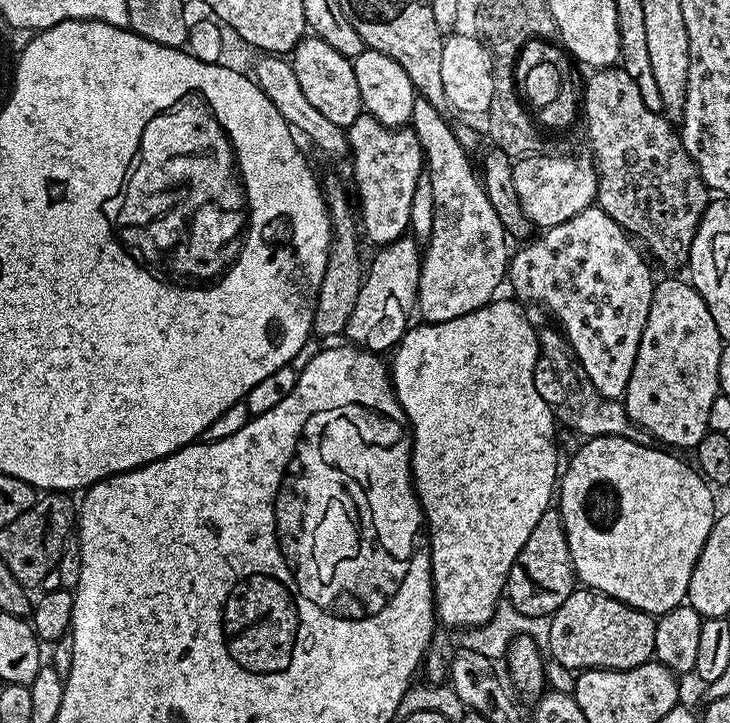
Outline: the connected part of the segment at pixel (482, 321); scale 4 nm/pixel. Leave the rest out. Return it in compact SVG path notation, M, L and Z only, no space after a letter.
M493 299L480 309L458 318L451 318L449 321L437 324L420 322L409 327L390 356L392 386L396 389L396 397L406 414L412 434L412 485L416 487L420 509L424 511L428 544L432 547L432 591L436 594L436 619L443 627L445 624L446 627L458 628L457 630L470 629L489 622L496 604L505 595L510 566L514 566L518 550L526 546L526 538L530 538L538 518L542 518L544 511L553 503L554 493L558 488L558 468L556 472L558 421L554 415L553 405L548 405L543 394L536 389L536 360L541 359L536 328L528 321L523 303L515 299L512 299L513 301L500 299Z

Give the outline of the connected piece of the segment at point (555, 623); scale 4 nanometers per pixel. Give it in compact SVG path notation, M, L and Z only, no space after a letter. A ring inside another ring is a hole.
M580 586L547 621L549 640L546 650L552 654L551 659L555 663L576 674L586 668L630 670L653 659L656 622L657 617L649 612L626 606L626 602L618 602L618 598Z

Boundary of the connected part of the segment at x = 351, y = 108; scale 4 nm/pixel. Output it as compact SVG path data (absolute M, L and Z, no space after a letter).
M308 34L292 49L290 59L294 74L298 74L298 82L302 85L302 94L306 94L306 102L311 102L314 110L326 114L330 122L342 129L347 129L349 124L353 124L362 115L358 81L354 79L349 57L338 54L338 50L322 42L322 38Z

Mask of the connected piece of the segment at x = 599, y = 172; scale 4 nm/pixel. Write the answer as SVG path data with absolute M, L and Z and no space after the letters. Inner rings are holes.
M613 66L611 68L597 69L588 80L585 79L582 88L582 118L588 123L589 136L587 143L592 148L590 153L591 159L596 166L596 199L595 203L610 218L614 218L614 222L618 222L618 226L623 228L629 236L635 238L641 245L642 243L648 247L647 255L653 261L657 260L664 268L681 268L683 269L690 258L690 246L694 242L694 234L700 225L702 214L707 210L710 203L710 189L705 186L704 180L698 174L698 166L690 158L690 154L684 149L684 142L679 131L672 132L673 125L668 117L660 112L650 110L645 105L642 94L639 93L638 86L635 85L634 78L627 74L622 66Z

